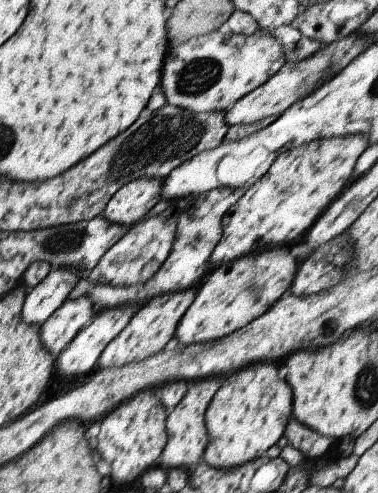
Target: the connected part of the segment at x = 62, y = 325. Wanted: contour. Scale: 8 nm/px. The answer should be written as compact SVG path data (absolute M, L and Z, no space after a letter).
M88 296L66 300L40 326L40 342L57 356L95 318L94 306Z

